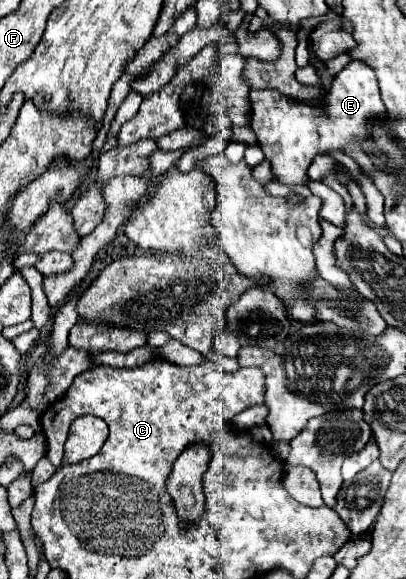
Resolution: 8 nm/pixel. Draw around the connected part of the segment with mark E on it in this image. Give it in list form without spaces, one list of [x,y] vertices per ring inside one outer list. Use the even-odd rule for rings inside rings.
[[[352,60],[332,82],[326,94],[326,104],[320,108],[286,98],[278,90],[250,92],[252,116],[250,126],[266,158],[272,164],[272,172],[284,184],[306,184],[306,170],[316,154],[340,150],[344,144],[362,144],[368,138],[370,118],[384,116],[382,98],[378,92],[378,82],[374,80],[374,70],[358,60]]]

